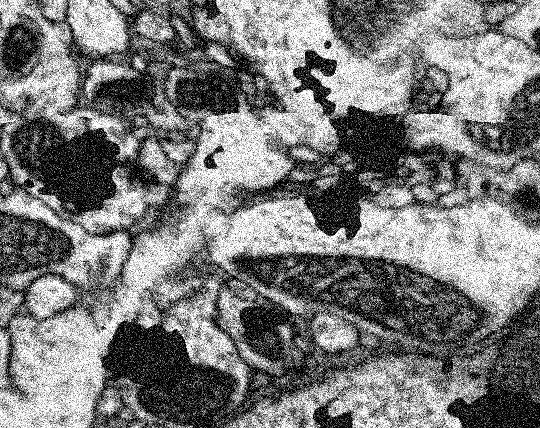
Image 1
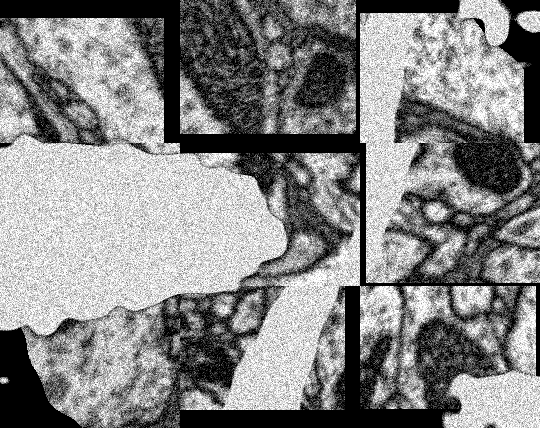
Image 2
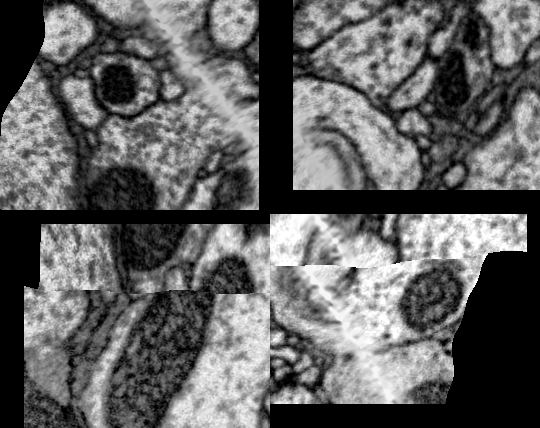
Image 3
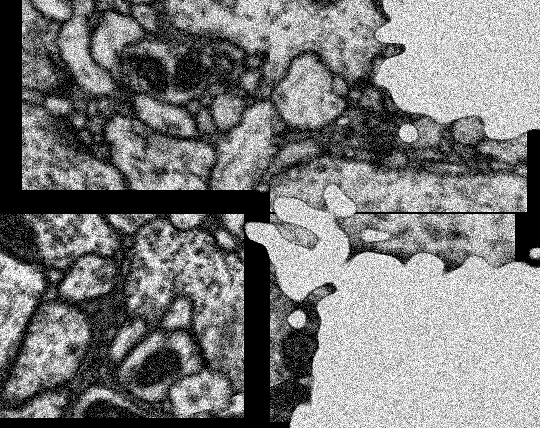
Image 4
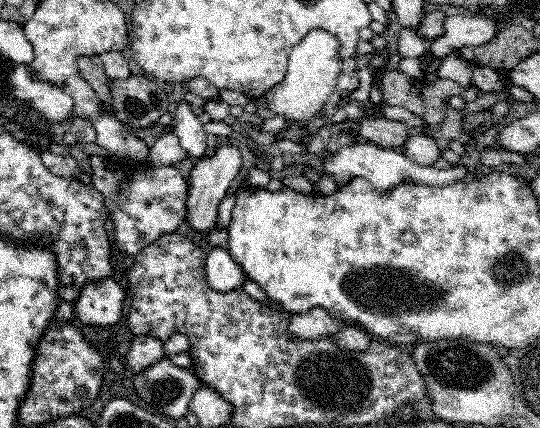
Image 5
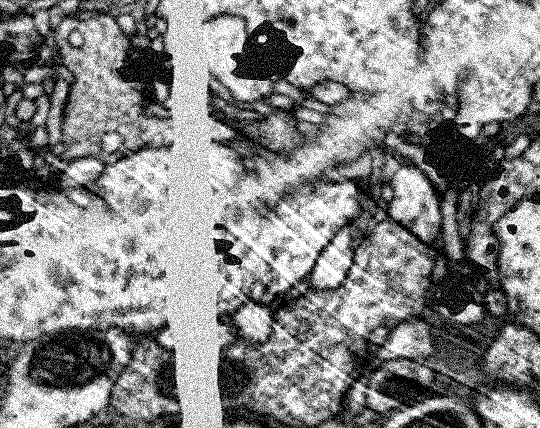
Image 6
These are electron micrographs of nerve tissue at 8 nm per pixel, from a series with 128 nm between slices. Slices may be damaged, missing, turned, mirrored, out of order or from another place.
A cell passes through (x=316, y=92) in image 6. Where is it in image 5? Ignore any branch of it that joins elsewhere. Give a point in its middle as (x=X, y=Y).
(x=201, y=87)

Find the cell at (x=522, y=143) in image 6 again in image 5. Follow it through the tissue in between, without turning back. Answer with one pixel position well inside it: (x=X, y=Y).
(x=65, y=167)

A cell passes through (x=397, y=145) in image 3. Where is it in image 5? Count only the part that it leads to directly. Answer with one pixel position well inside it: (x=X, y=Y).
(x=210, y=178)

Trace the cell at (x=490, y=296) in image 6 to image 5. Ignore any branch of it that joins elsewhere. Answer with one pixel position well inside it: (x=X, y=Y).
(x=65, y=313)

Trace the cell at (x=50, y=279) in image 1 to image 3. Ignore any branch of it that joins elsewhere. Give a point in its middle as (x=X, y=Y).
(x=233, y=16)

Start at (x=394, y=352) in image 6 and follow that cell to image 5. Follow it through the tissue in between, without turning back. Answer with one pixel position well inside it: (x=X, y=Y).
(x=144, y=350)

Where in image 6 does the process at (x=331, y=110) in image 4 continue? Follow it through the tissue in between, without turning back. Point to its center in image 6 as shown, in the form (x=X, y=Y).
(x=224, y=46)

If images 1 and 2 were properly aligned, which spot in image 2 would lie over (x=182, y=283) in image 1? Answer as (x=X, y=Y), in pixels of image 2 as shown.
(x=334, y=211)

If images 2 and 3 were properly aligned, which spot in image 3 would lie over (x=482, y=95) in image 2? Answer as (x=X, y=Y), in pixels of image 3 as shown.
(x=41, y=114)

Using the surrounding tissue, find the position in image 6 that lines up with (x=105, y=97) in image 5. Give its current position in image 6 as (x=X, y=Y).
(x=468, y=90)

